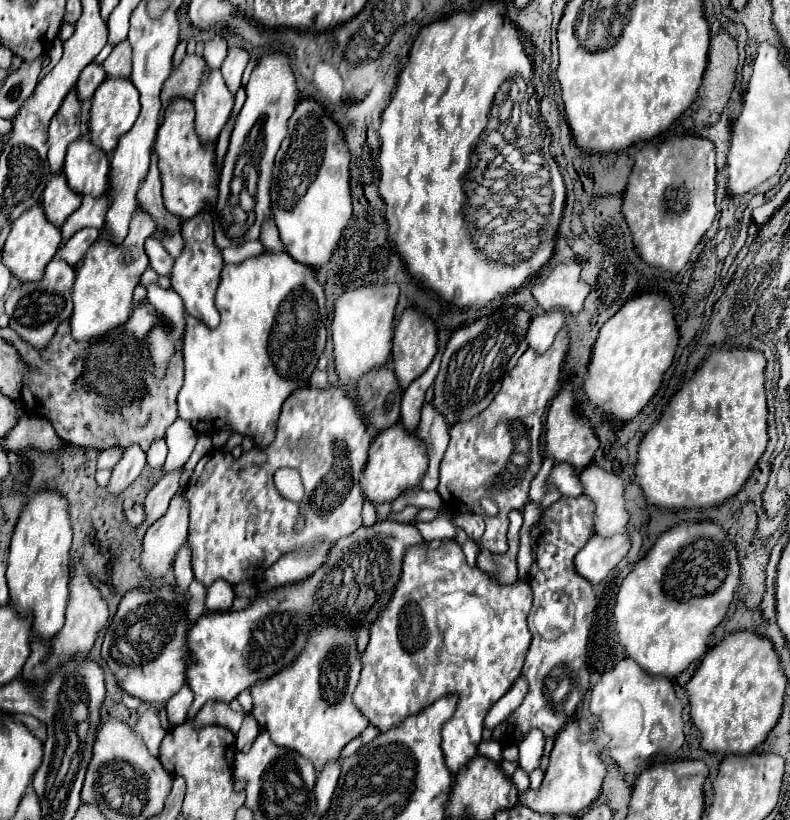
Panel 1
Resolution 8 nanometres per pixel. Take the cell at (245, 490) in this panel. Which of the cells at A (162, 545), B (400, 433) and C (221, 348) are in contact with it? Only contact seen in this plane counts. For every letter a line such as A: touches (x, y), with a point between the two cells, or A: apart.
A: touches (188, 513)
B: touches (363, 470)
C: touches (278, 417)

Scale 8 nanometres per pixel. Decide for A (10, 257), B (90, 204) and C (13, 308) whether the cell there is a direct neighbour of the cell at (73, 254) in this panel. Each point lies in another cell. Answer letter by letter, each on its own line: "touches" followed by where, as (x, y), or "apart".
A: touches (56, 250)
B: touches (78, 230)
C: touches (65, 262)

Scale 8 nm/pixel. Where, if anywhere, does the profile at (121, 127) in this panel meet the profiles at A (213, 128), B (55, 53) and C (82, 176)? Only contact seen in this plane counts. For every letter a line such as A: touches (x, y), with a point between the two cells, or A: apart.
A: apart
B: apart
C: touches (97, 145)

